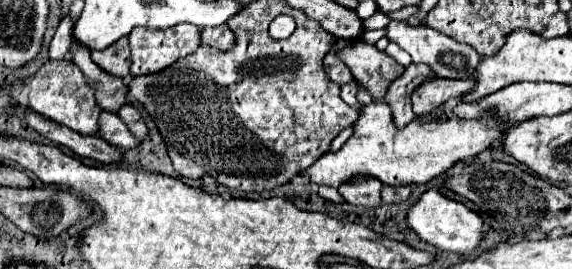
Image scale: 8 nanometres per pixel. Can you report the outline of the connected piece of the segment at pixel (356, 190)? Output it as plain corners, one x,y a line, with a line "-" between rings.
354,177
338,187
338,193
352,205
376,207
380,205
380,187
382,183
376,177

